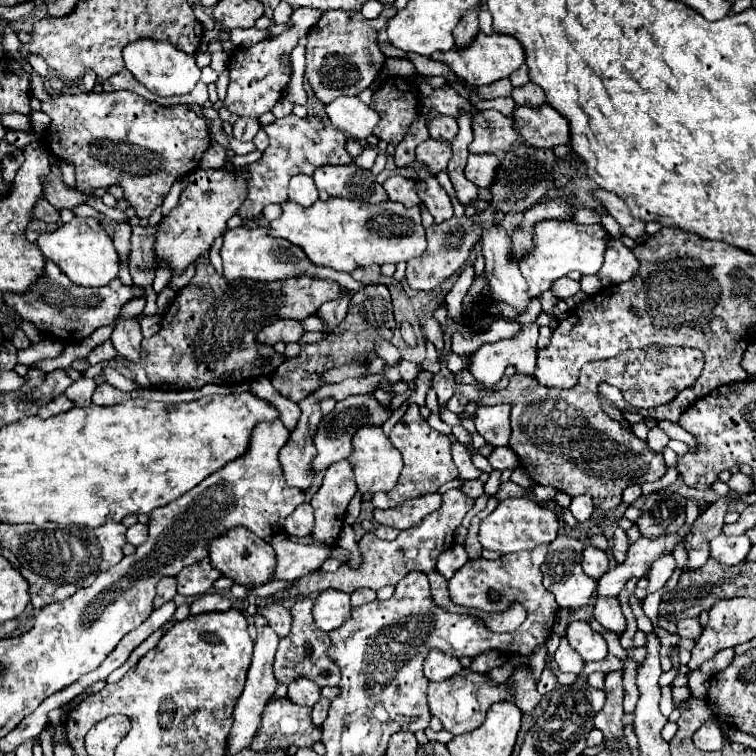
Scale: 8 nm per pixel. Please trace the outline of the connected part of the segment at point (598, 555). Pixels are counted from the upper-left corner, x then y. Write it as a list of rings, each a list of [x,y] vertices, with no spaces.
[[[587,547],[583,551],[583,569],[589,577],[599,579],[609,569],[609,557],[605,551],[597,547]]]

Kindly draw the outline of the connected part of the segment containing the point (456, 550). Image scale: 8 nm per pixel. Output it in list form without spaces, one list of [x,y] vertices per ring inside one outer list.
[[[453,545],[451,549],[447,549],[447,551],[443,551],[443,553],[439,555],[435,569],[437,569],[445,579],[451,579],[453,573],[467,563],[467,559],[469,559],[469,557],[467,557],[467,553],[465,553],[465,547],[463,547],[463,545]]]

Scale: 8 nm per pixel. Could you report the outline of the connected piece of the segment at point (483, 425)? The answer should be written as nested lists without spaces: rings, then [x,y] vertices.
[[[493,405],[493,407],[479,407],[475,417],[477,433],[493,447],[507,445],[511,427],[509,427],[509,413],[511,405]]]

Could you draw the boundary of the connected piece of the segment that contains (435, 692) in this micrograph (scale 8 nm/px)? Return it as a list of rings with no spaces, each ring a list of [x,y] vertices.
[[[461,669],[455,677],[441,683],[429,683],[429,689],[427,689],[427,703],[431,713],[439,717],[443,729],[451,731],[453,735],[469,733],[481,727],[481,723],[485,721],[487,709],[499,701],[515,703],[509,683],[505,681],[503,685],[499,685],[487,673],[475,673],[471,669]]]

